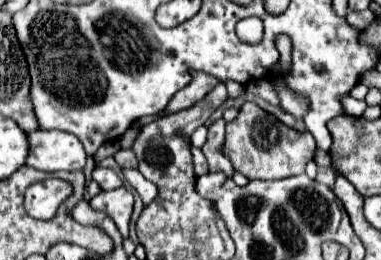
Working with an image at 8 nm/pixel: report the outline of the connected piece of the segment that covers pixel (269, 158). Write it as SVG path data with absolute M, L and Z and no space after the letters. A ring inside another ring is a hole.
M245 101L237 119L227 123L221 151L247 179L285 179L291 175L301 175L307 161L313 159L315 149L317 145L309 131L287 127L275 115L263 111L257 103Z

